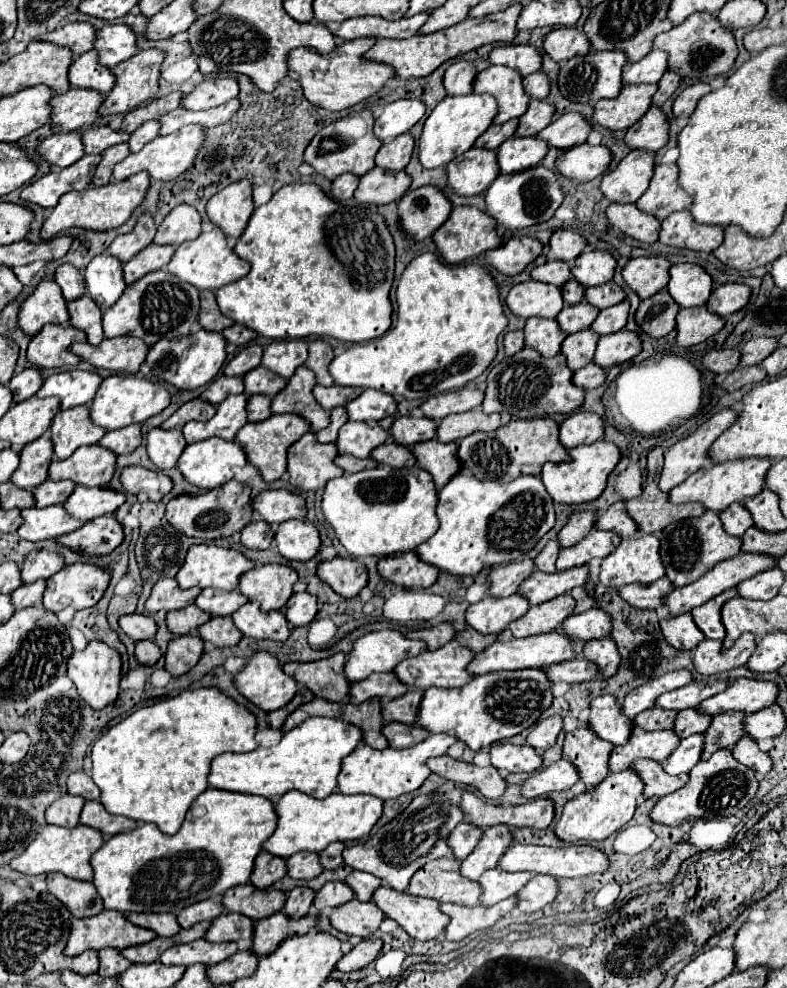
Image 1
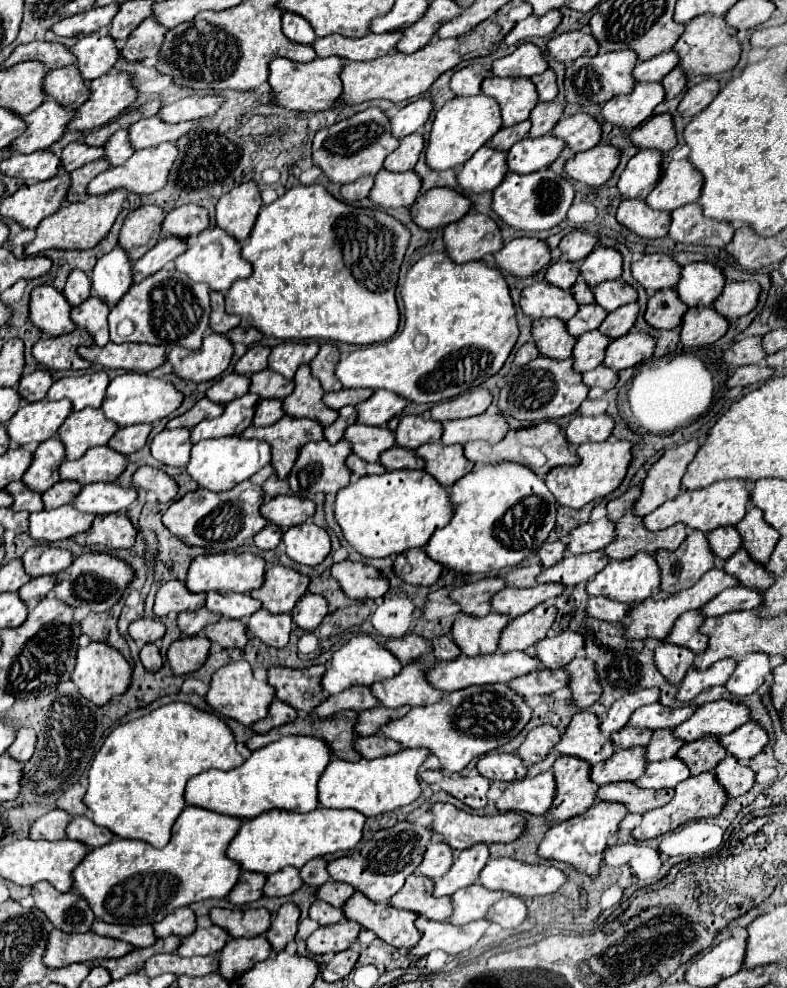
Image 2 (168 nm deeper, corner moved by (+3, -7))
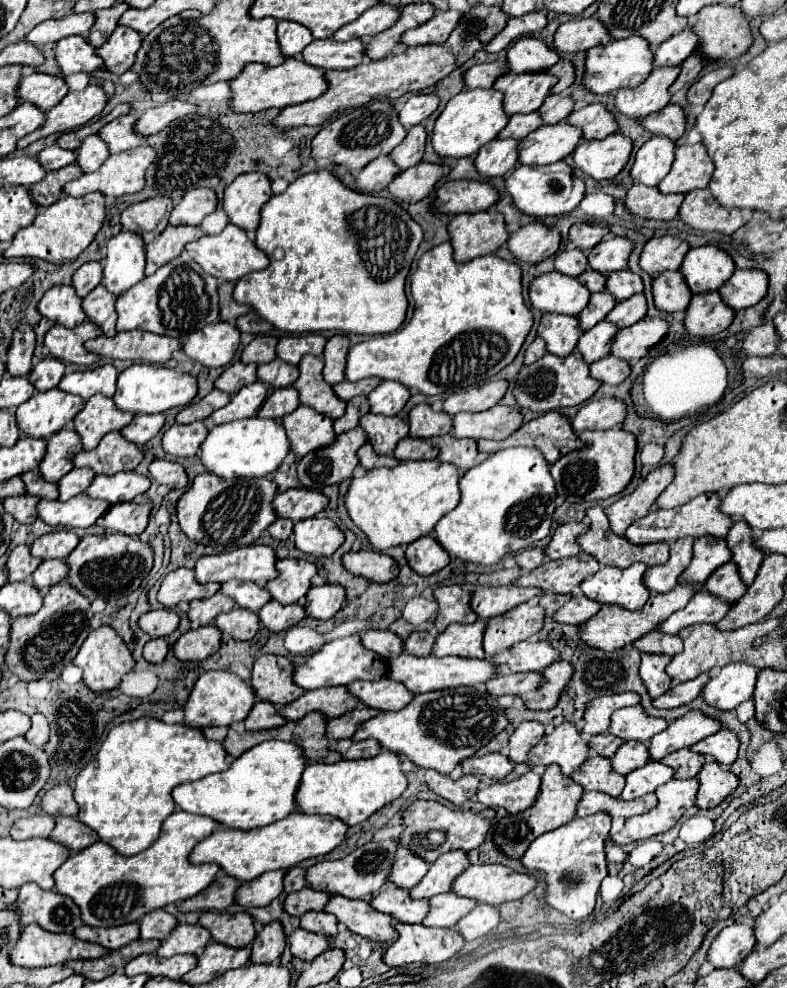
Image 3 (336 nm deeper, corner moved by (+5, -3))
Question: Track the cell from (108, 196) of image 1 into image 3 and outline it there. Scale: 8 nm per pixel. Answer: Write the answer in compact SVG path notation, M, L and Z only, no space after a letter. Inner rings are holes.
M96 192L84 198L62 196L52 206L42 208L30 226L20 228L20 232L16 232L12 244L4 250L4 258L40 258L56 266L72 262L94 240L96 232L100 230L100 224L104 222L104 212L104 196Z

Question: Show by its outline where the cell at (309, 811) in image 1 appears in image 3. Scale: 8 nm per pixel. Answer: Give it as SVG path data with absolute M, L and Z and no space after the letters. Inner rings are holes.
M292 812L284 820L256 828L252 832L228 832L218 828L208 838L200 840L200 844L196 844L188 860L190 864L218 864L228 876L240 882L250 882L264 872L290 870L302 860L328 854L344 840L346 830L348 828L344 828L344 824L332 816L304 816L300 812Z

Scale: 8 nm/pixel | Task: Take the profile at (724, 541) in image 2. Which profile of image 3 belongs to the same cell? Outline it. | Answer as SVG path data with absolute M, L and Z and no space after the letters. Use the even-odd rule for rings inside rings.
M694 540L694 556L692 556L692 562L690 566L680 574L680 584L694 584L694 586L702 586L708 576L720 568L722 564L728 562L728 548L724 548L724 540Z

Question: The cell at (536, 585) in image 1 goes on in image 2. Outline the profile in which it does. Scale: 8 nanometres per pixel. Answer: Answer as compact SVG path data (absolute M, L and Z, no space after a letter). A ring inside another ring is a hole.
M536 584L530 588L514 588L506 586L502 592L498 592L492 598L492 608L500 614L508 614L510 618L518 618L532 608L536 608L540 602L546 602L550 598L556 598L564 592L564 584Z

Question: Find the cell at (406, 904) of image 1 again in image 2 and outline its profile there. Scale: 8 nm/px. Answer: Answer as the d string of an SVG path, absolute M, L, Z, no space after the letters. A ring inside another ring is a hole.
M354 892L354 896L346 902L344 914L350 920L356 920L362 928L376 932L384 942L396 948L414 948L422 934L414 926L418 914L394 908L392 904L372 902L362 892Z

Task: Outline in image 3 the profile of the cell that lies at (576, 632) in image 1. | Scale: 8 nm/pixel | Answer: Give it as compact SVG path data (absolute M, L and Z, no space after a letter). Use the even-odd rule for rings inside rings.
M520 642L512 652L514 656L506 662L512 672L540 672L558 658L556 650L544 642Z

